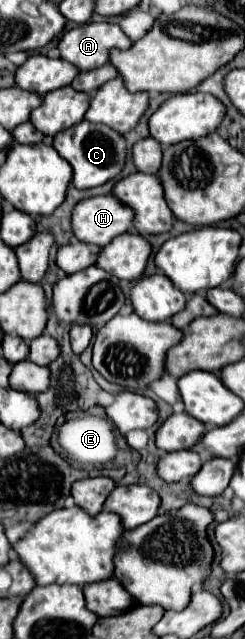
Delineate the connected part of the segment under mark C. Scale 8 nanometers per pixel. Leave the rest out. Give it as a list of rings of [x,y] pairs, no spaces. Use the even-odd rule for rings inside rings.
[[[81,121],[61,133],[55,135],[53,139],[53,147],[59,151],[59,155],[63,159],[67,159],[73,167],[73,185],[77,189],[89,189],[89,187],[97,187],[103,185],[111,179],[115,179],[123,167],[125,167],[125,159],[127,159],[127,143],[125,137],[121,133],[117,133],[115,129],[109,129],[107,125],[99,125],[99,123],[91,123],[91,121]]]

